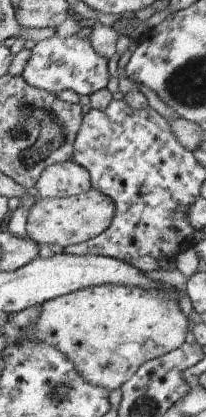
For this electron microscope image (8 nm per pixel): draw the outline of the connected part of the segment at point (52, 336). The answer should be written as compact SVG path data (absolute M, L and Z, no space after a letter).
M104 284L83 287L42 303L35 326L31 324L21 340L30 335L31 340L57 348L73 362L83 380L112 392L142 364L185 343L190 326L177 300L165 290Z

